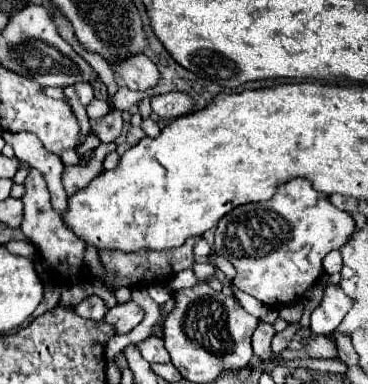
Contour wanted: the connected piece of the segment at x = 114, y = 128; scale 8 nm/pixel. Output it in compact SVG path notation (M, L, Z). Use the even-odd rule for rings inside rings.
M113 108L113 110L109 110L107 116L103 116L99 120L91 120L91 130L101 138L101 142L113 142L113 140L117 140L121 130L123 130L121 110Z

